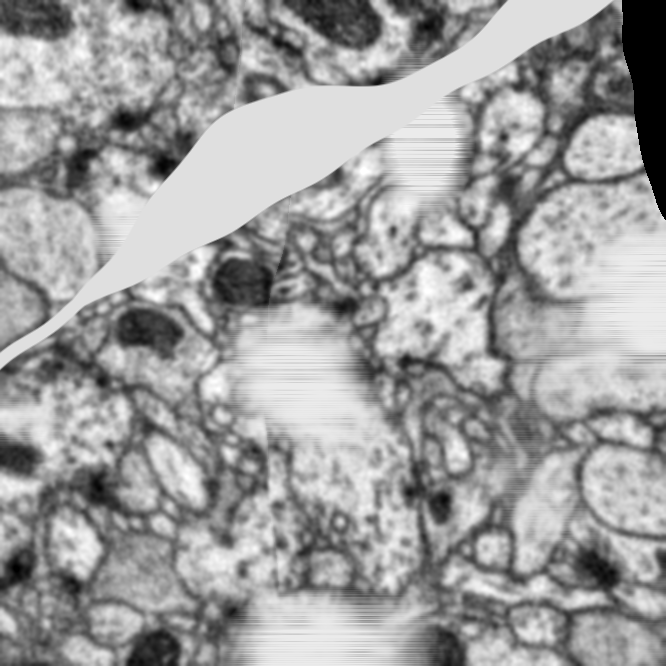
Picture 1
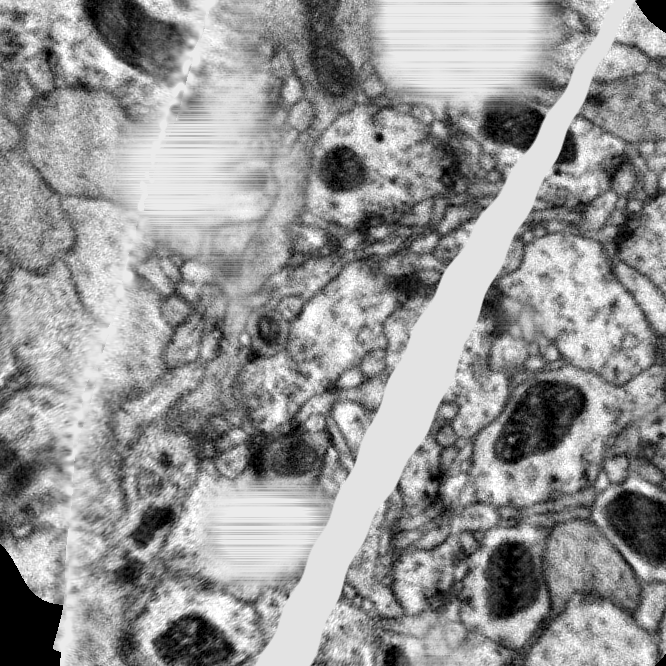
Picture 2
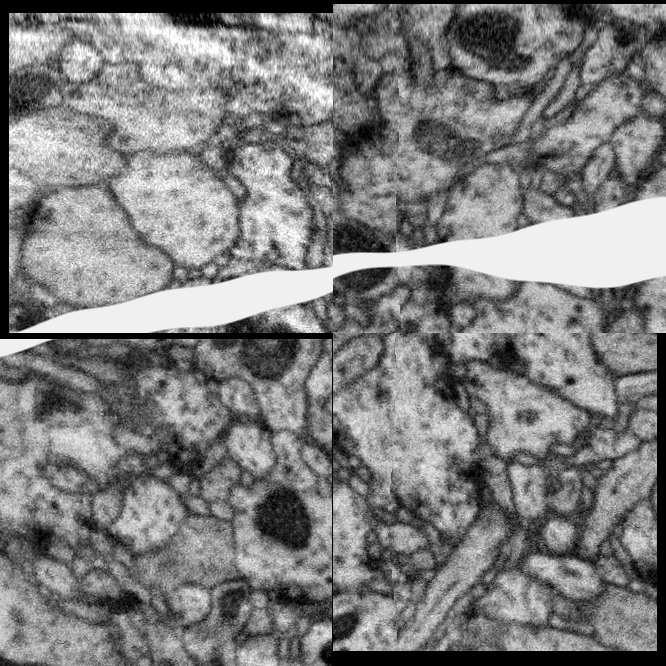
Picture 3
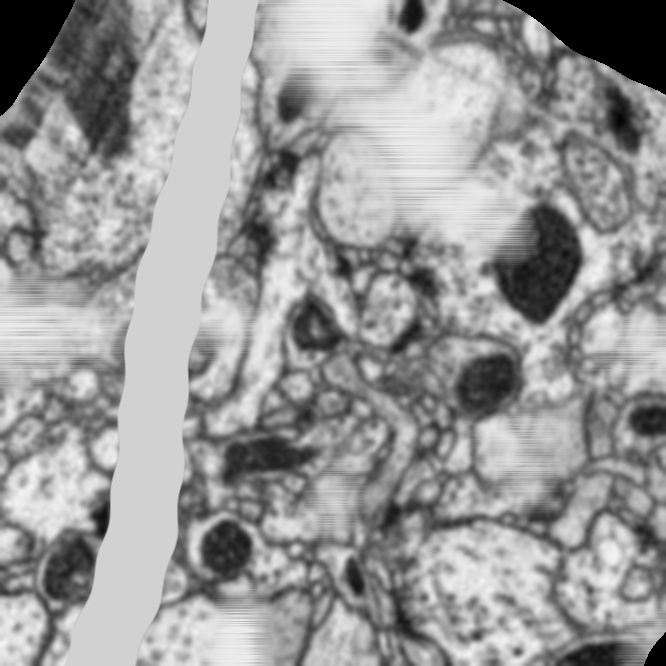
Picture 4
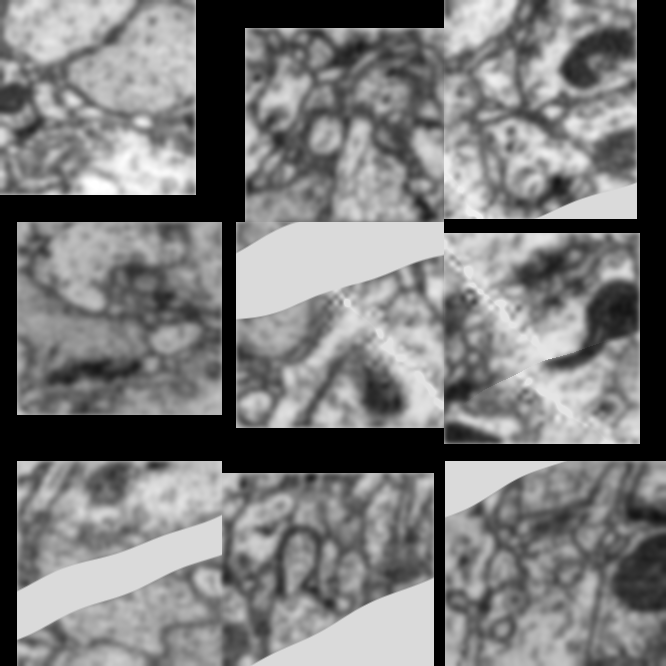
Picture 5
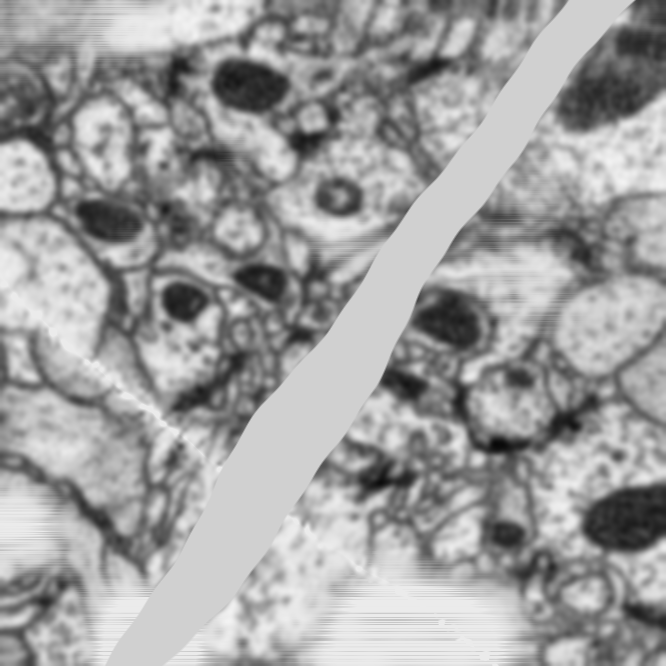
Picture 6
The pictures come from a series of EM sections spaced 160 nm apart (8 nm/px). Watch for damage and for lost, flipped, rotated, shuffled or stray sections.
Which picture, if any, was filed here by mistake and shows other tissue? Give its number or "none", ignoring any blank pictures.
none

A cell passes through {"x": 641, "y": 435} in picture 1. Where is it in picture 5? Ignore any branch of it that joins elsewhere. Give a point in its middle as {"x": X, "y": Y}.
{"x": 251, "y": 407}

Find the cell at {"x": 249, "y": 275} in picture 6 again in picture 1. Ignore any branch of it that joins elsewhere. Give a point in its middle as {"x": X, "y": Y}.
{"x": 438, "y": 227}

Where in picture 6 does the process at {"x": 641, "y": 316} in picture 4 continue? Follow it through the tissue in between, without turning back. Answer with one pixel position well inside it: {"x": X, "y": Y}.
{"x": 570, "y": 654}

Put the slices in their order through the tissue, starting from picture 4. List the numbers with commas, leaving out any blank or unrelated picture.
4, 6, 1, 3, 5, 2

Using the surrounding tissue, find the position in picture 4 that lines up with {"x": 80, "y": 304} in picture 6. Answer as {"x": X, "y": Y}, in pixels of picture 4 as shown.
{"x": 199, "y": 646}

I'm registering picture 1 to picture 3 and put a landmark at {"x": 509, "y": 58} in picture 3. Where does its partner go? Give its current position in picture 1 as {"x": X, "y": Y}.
{"x": 375, "y": 50}

